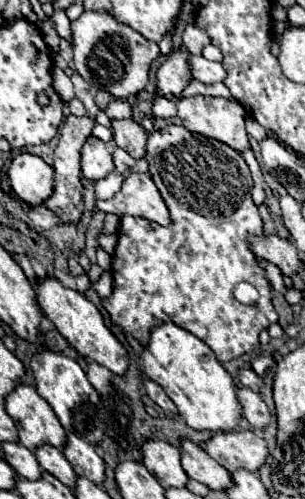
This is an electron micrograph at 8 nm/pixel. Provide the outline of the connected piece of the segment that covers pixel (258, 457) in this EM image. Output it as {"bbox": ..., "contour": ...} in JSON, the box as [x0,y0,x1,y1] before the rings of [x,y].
{"bbox":[206,431,268,473],"contour":[[[230,431],[216,433],[206,443],[206,453],[230,473],[234,473],[234,469],[246,469],[254,473],[264,465],[268,447],[266,441],[254,431]]]}

